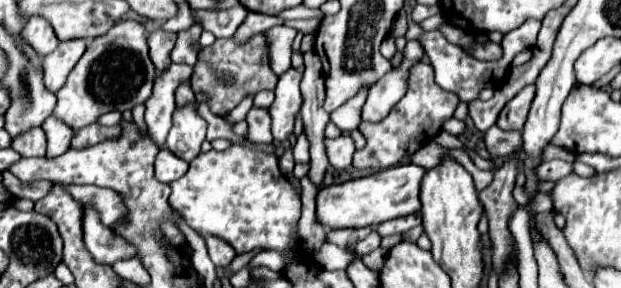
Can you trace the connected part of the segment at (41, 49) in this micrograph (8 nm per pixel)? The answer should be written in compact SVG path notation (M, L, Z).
M32 17L26 27L20 33L22 41L26 45L30 45L40 57L46 57L48 53L52 53L58 47L58 37L54 33L54 29L42 19L42 17Z

